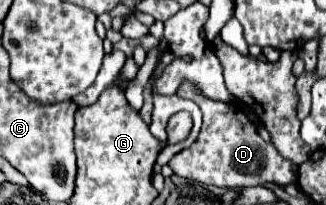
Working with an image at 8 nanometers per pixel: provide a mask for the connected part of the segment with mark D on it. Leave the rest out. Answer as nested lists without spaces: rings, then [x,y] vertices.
[[[182,82],[178,92],[180,98],[188,98],[200,106],[202,112],[202,127],[196,142],[178,152],[168,166],[174,170],[176,176],[198,184],[212,184],[220,188],[242,188],[242,186],[258,186],[266,182],[276,182],[280,186],[290,184],[296,180],[298,166],[294,166],[288,158],[280,156],[272,142],[264,142],[262,136],[256,132],[256,126],[250,118],[232,103],[204,98],[194,84]]]

